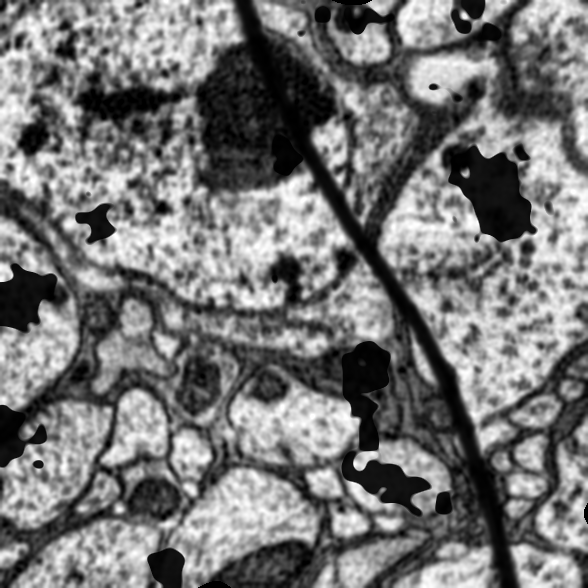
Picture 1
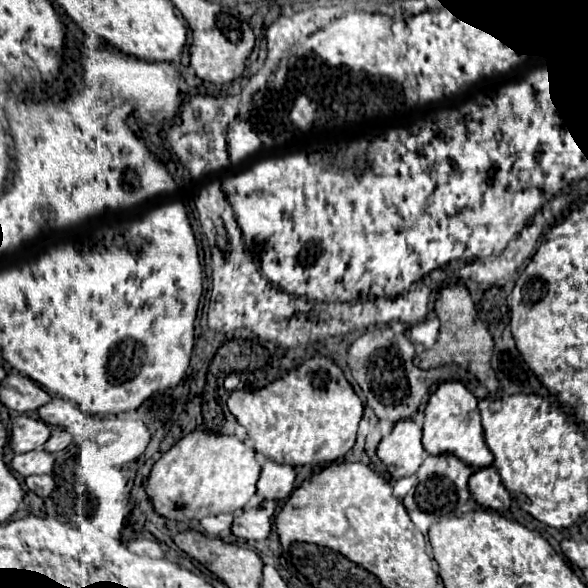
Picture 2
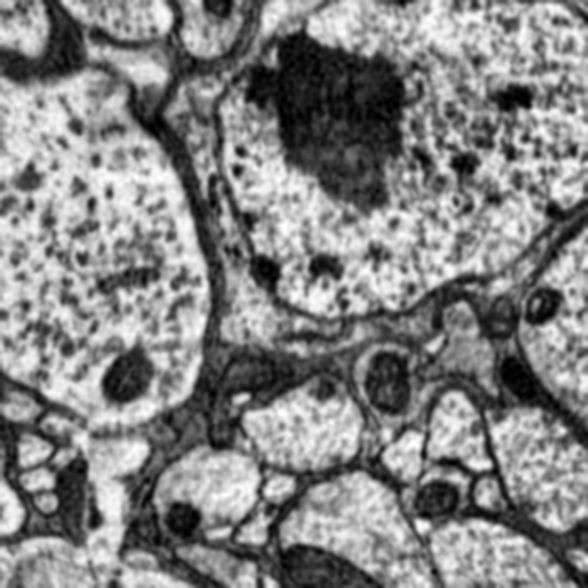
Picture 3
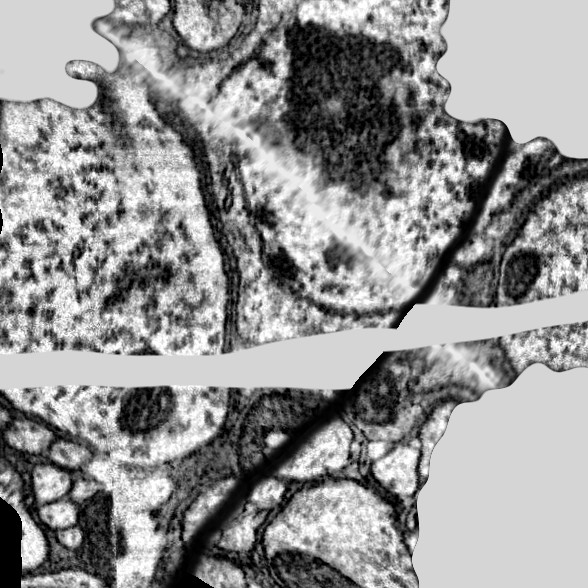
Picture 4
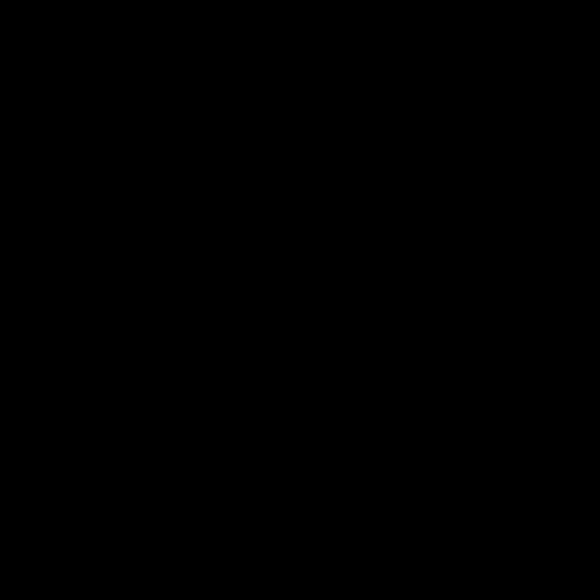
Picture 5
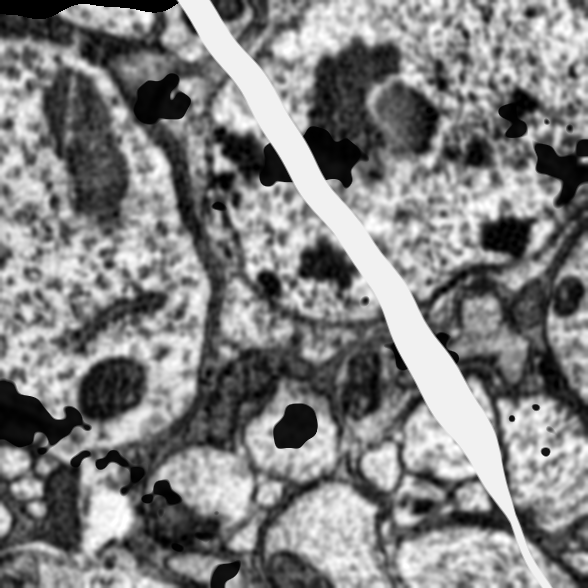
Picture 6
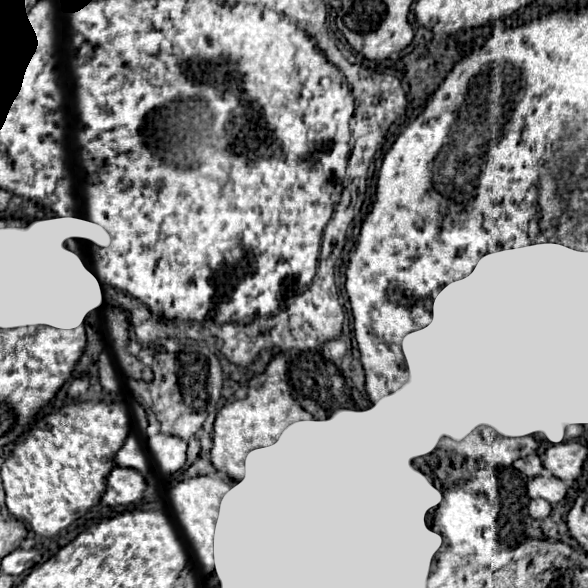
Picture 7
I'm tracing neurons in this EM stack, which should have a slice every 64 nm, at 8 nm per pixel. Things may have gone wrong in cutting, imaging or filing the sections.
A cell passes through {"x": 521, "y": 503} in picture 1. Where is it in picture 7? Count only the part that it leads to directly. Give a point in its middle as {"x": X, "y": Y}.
{"x": 540, "y": 509}

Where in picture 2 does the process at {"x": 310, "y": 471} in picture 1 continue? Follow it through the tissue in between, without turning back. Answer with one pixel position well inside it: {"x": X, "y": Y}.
{"x": 277, "y": 482}

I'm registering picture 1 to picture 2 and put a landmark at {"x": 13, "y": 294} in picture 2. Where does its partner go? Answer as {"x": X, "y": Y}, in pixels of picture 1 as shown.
{"x": 549, "y": 325}

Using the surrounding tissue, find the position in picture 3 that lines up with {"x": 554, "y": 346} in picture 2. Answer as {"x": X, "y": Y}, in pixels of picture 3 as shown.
{"x": 559, "y": 356}

